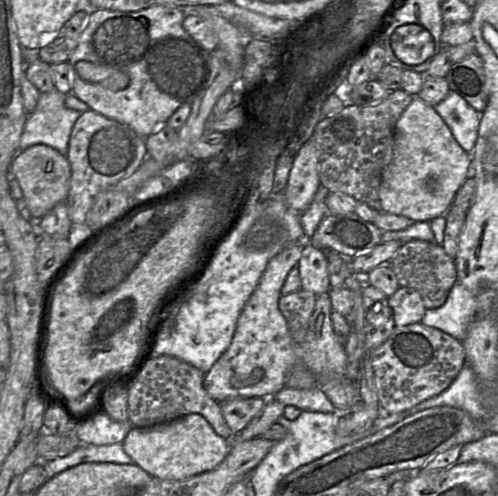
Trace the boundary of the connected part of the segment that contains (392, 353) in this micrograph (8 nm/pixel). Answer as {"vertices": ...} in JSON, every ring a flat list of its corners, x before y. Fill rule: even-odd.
{"vertices":[[422,322,395,326,389,338,372,351,374,384,385,414,407,411,446,390,466,364,462,342]]}

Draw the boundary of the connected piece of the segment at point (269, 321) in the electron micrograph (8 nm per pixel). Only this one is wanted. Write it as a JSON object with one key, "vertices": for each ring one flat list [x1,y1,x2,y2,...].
{"vertices":[[304,243,295,244,268,262,256,289,239,315,229,347,205,374,204,389,217,402,245,397,261,397,267,402,285,387,287,372,297,364,303,364,317,378,347,374,347,355,332,327,333,310,328,292,317,296,306,336,300,344,293,340,287,321,279,310,281,288,289,272,296,267,303,248]]}

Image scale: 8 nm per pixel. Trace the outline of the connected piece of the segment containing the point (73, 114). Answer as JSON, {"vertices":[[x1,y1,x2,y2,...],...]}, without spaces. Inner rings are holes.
{"vertices":[[57,89,40,93,34,111,27,115,19,151,44,144,62,155,68,155,70,135,82,113,66,107,66,97,67,95]]}

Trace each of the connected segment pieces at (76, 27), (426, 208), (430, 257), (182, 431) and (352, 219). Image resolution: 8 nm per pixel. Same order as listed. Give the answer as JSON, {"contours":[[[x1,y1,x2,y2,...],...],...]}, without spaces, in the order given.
{"contours":[[[76,11,63,25,57,37,39,49,39,57,49,65,68,62,77,47,80,35,87,26,90,15]],[[418,96,413,97,395,126,392,159,382,172,379,187,381,210,390,214,405,216,414,222,430,222,434,218,446,214,453,204,457,191,470,175,470,154,457,143,434,107,425,103]],[[419,239,411,240,402,244,389,263,400,286,417,290,426,309,435,309,442,306,446,302,452,287,458,282,454,259,445,252,442,245,437,243]],[[192,413,152,427,132,427,122,446,133,463,162,480,185,480,214,470,229,452,229,441,219,436,200,414]],[[355,212,327,215,318,225,310,242,323,250,335,250,354,258,381,243,382,232]]]}

